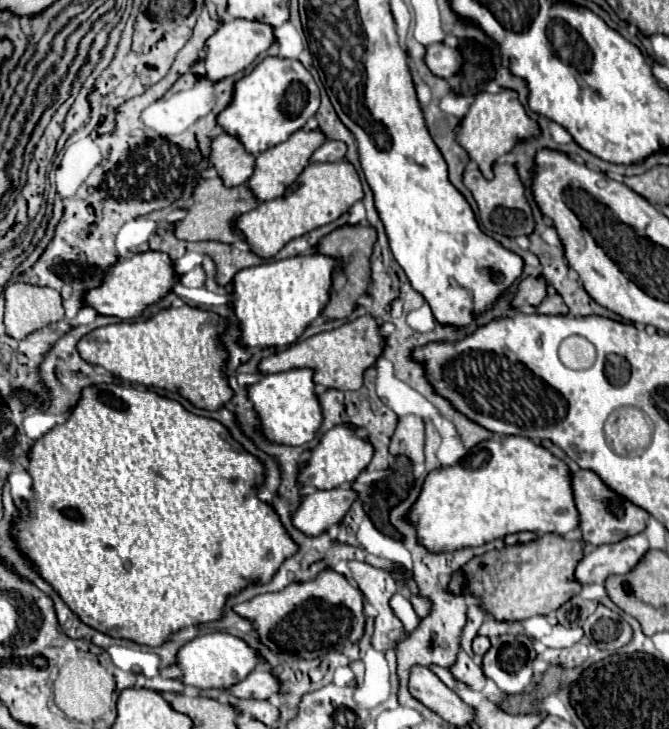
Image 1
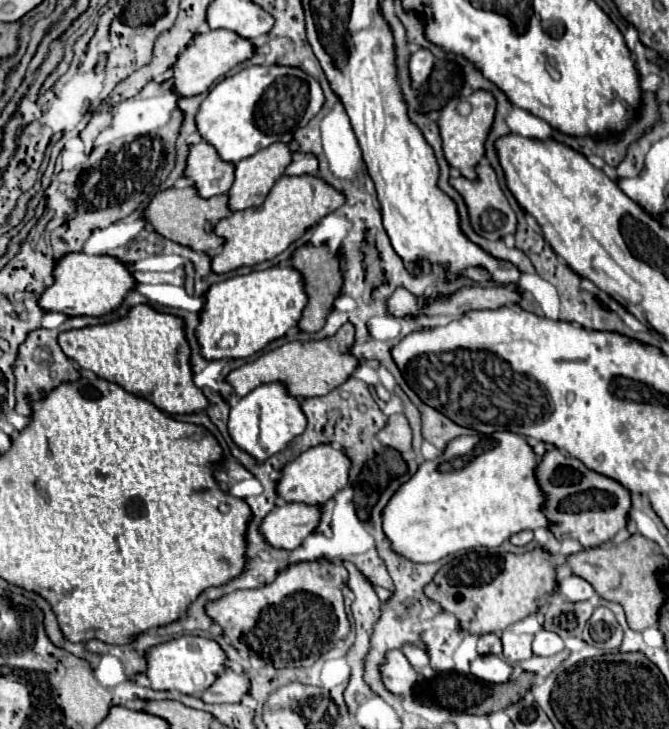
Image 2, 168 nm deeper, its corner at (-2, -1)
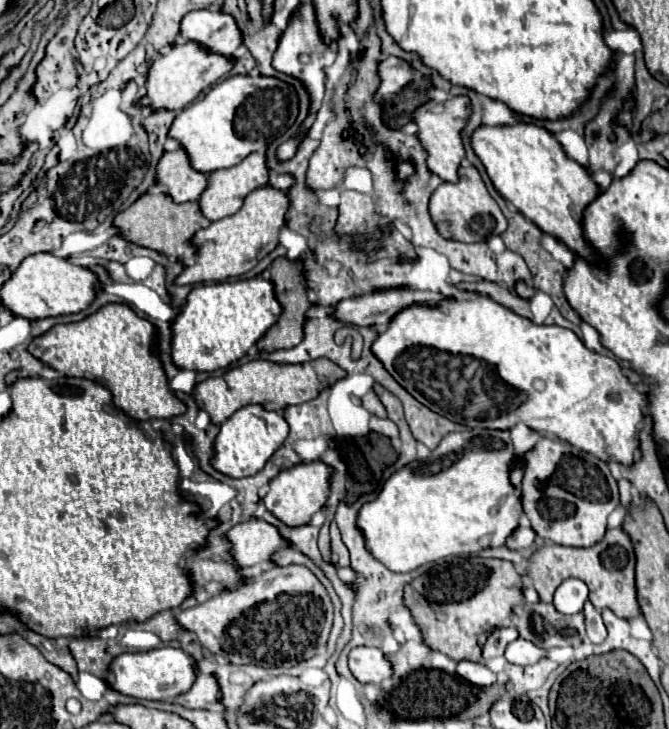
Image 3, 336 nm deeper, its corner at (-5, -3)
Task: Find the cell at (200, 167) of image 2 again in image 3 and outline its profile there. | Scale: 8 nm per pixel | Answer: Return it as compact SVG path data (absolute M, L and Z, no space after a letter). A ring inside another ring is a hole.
M177 140L169 142L171 144L167 144L167 150L157 166L159 184L167 186L167 192L175 202L199 200L209 186L209 176L191 166L185 148Z

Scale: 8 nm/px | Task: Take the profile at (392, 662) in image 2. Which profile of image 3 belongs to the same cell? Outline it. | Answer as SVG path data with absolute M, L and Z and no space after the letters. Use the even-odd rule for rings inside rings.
M353 648L349 652L349 668L363 684L381 684L393 676L393 664L379 648Z

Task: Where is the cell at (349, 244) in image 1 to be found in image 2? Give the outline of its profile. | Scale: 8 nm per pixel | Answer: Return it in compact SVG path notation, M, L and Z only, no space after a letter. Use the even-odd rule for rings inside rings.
M302 246L296 248L292 252L292 268L296 272L300 272L300 276L304 278L304 292L308 294L308 306L304 308L304 314L300 316L298 328L302 332L314 334L318 332L324 324L326 324L326 316L332 310L332 300L336 296L340 296L340 286L342 286L342 272L338 268L338 258L330 254L328 246Z

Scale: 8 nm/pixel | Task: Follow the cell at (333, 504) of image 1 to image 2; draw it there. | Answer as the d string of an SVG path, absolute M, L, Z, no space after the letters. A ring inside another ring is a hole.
M284 504L274 508L258 526L258 532L276 550L294 550L314 532L320 520L320 506Z

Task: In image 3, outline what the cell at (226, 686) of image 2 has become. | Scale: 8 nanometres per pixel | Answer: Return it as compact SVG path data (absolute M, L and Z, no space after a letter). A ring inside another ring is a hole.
M199 674L199 680L191 686L191 692L185 692L177 698L177 702L185 708L205 708L221 700L221 686L215 674Z

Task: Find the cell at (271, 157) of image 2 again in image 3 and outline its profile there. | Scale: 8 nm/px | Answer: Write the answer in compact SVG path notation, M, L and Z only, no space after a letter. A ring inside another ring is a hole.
M253 152L251 156L247 156L241 164L237 166L231 166L231 168L223 168L219 172L211 172L209 174L209 186L207 186L207 192L203 192L199 204L201 204L201 210L203 214L215 222L215 220L221 220L225 216L231 216L235 212L239 212L239 208L243 206L245 198L259 186L267 184L267 178L269 178L269 168L267 168L267 156L265 152Z

